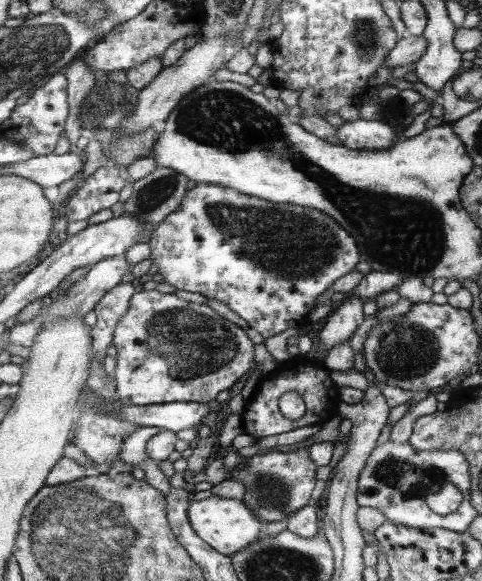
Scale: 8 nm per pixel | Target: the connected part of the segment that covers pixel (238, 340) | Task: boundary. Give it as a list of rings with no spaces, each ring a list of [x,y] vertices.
[[[144,290],[143,292],[137,292],[130,301],[129,309],[127,313],[119,320],[116,330],[113,334],[112,343],[117,347],[117,367],[113,371],[113,379],[115,383],[116,397],[125,406],[145,406],[149,404],[170,404],[173,402],[199,402],[209,403],[213,401],[213,398],[223,392],[223,390],[231,390],[231,384],[235,386],[235,382],[251,372],[255,368],[256,361],[256,344],[253,344],[249,340],[245,330],[239,328],[237,324],[221,318],[217,312],[209,308],[207,305],[195,304],[195,302],[186,302],[181,298],[177,298],[176,294],[162,294],[157,290]]]

